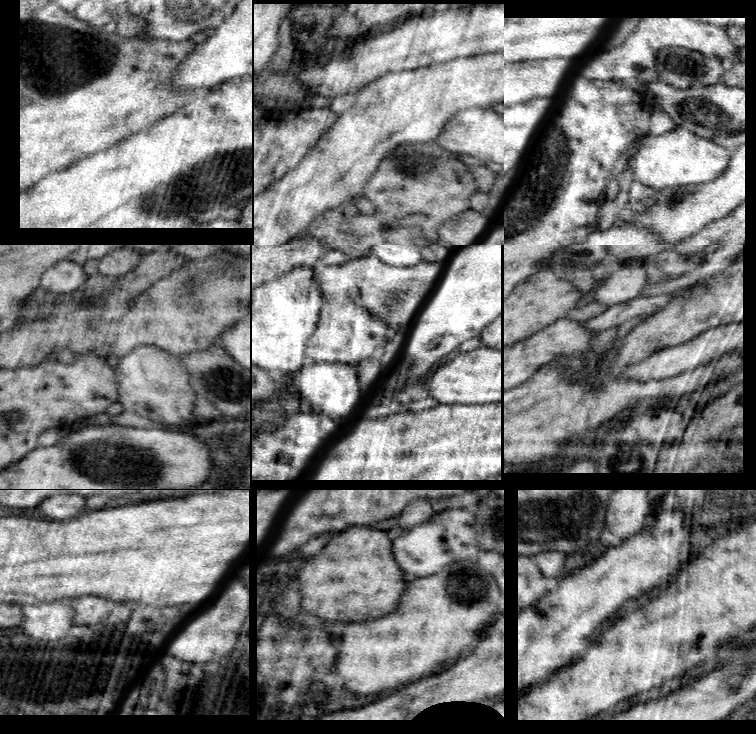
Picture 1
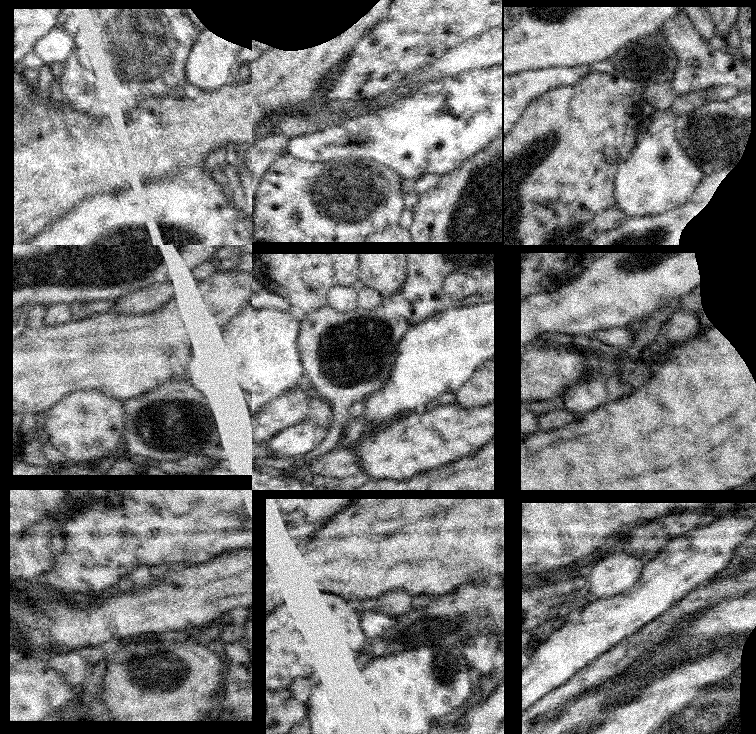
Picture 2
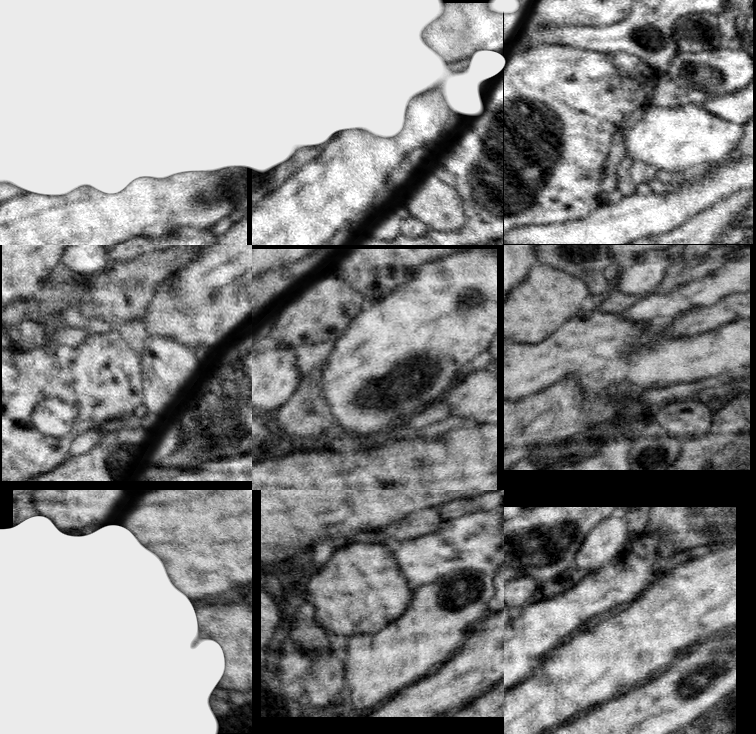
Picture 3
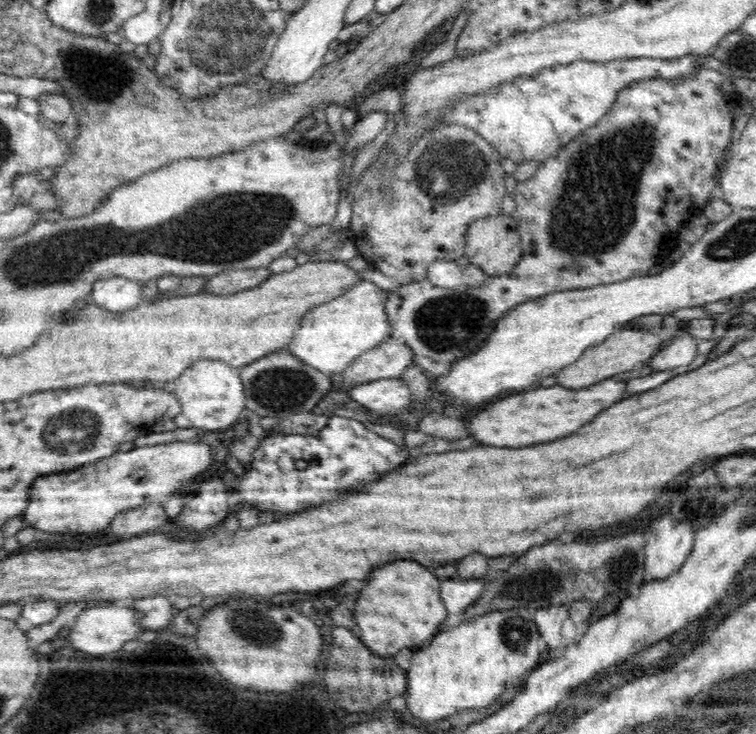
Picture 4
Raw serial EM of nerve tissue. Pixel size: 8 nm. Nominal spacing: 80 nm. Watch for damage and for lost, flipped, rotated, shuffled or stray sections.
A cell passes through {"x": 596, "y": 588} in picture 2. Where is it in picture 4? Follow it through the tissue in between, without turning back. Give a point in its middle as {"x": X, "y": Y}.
{"x": 667, "y": 545}

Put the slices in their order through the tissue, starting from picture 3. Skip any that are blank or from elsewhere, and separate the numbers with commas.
3, 1, 4, 2

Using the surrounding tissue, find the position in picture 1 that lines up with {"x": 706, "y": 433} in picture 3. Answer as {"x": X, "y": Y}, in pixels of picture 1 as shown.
{"x": 674, "y": 441}

